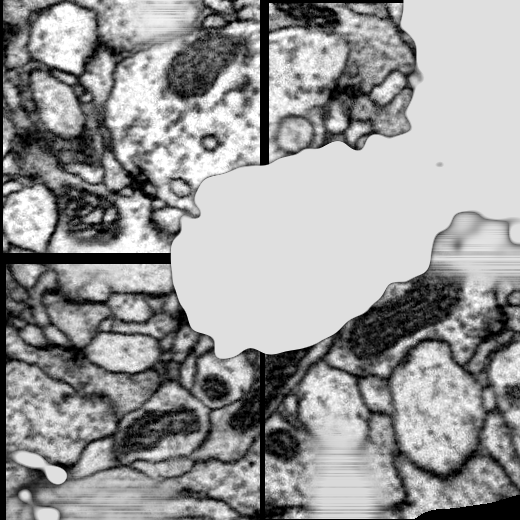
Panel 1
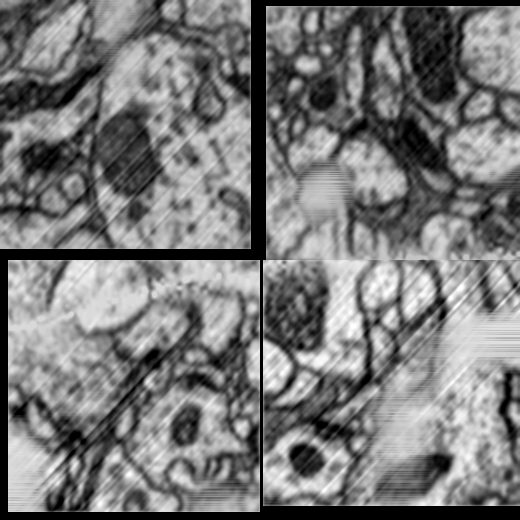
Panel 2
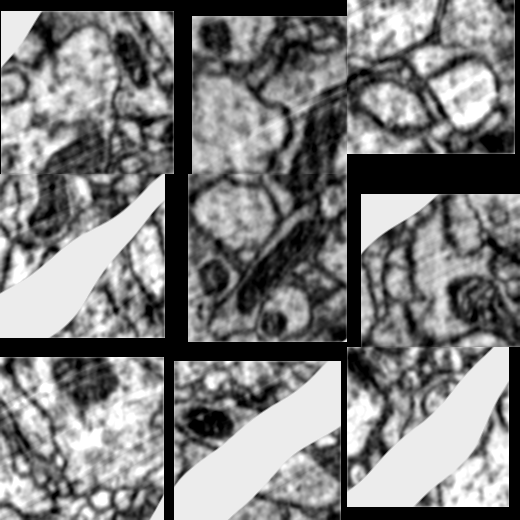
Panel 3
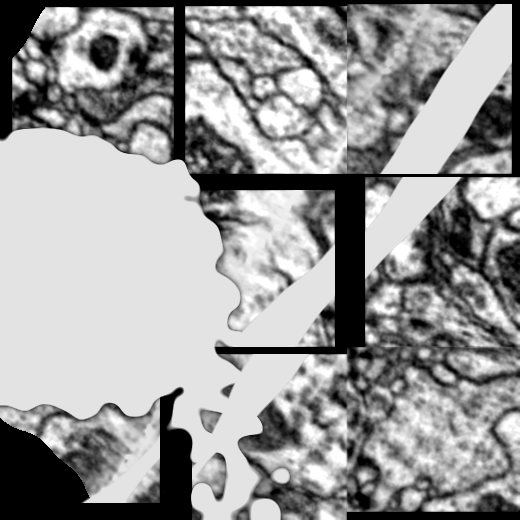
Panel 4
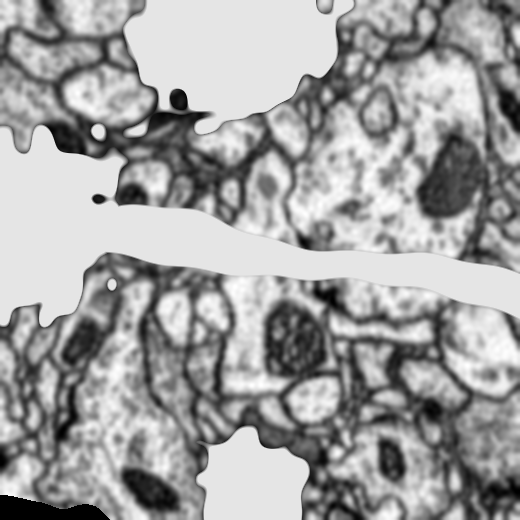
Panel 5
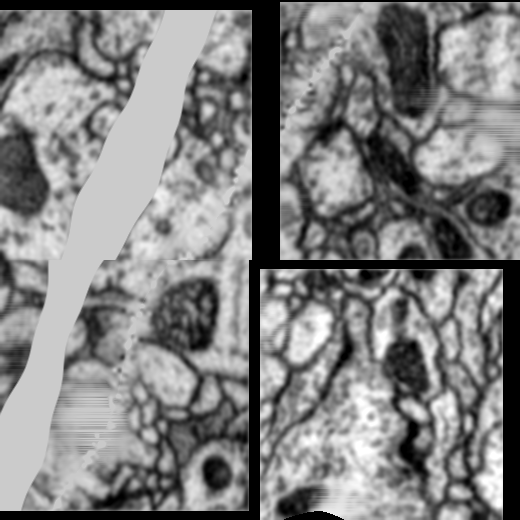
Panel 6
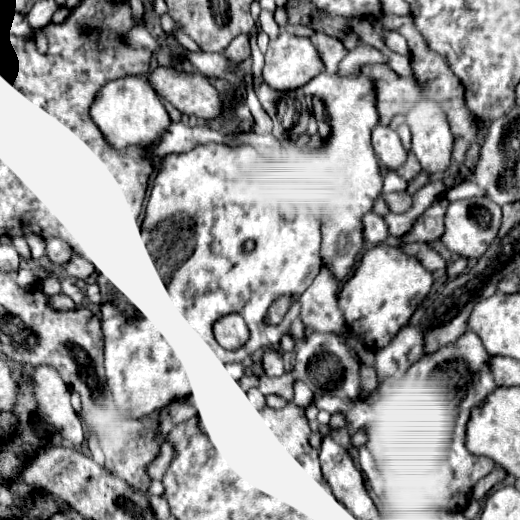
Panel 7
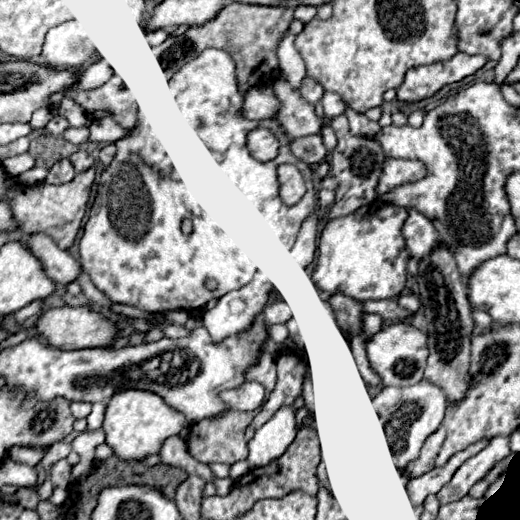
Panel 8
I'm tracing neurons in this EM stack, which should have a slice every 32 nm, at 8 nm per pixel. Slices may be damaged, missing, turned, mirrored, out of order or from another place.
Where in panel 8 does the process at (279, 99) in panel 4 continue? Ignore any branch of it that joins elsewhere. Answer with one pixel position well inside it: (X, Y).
(250, 396)

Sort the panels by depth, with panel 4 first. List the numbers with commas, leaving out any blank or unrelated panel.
4, 2, 5, 6, 7, 1, 3, 8

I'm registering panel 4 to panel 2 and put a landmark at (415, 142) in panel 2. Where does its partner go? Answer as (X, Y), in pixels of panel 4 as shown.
(458, 233)

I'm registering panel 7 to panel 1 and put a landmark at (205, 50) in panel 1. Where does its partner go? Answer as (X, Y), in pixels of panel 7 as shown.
(156, 251)

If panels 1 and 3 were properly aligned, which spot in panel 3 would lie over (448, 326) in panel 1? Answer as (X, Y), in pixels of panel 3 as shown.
(301, 103)

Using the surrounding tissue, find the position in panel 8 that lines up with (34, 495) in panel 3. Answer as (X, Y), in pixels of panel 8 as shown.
(394, 137)

